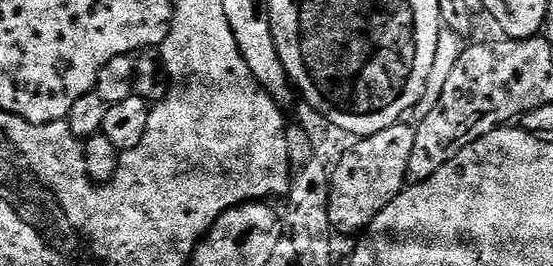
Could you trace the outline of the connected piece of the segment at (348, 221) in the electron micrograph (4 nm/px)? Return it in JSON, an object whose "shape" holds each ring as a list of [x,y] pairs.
{"shape":[[[411,123],[395,124],[378,134],[360,138],[338,166],[331,169],[328,212],[329,222],[337,233],[363,233],[375,216],[404,191],[415,137],[416,129]]]}

